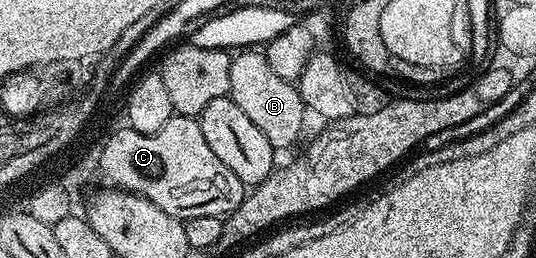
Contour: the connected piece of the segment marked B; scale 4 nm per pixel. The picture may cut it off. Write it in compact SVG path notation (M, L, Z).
M236 52L231 58L229 67L229 87L231 88L229 94L231 100L237 103L237 107L241 107L241 111L245 111L245 115L249 115L249 119L253 119L253 123L257 123L257 131L261 131L261 135L265 135L265 139L269 139L269 143L276 151L289 148L298 139L299 132L303 129L305 104L298 88L292 82L281 79L281 75L275 74L273 67L269 67L266 52Z

